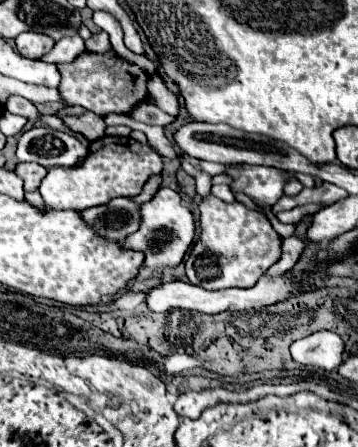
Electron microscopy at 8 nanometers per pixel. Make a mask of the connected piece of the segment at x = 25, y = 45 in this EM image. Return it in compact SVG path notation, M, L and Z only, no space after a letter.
M20 33L16 37L16 49L22 57L26 59L42 59L44 55L48 55L54 47L52 37L46 37L42 33Z

